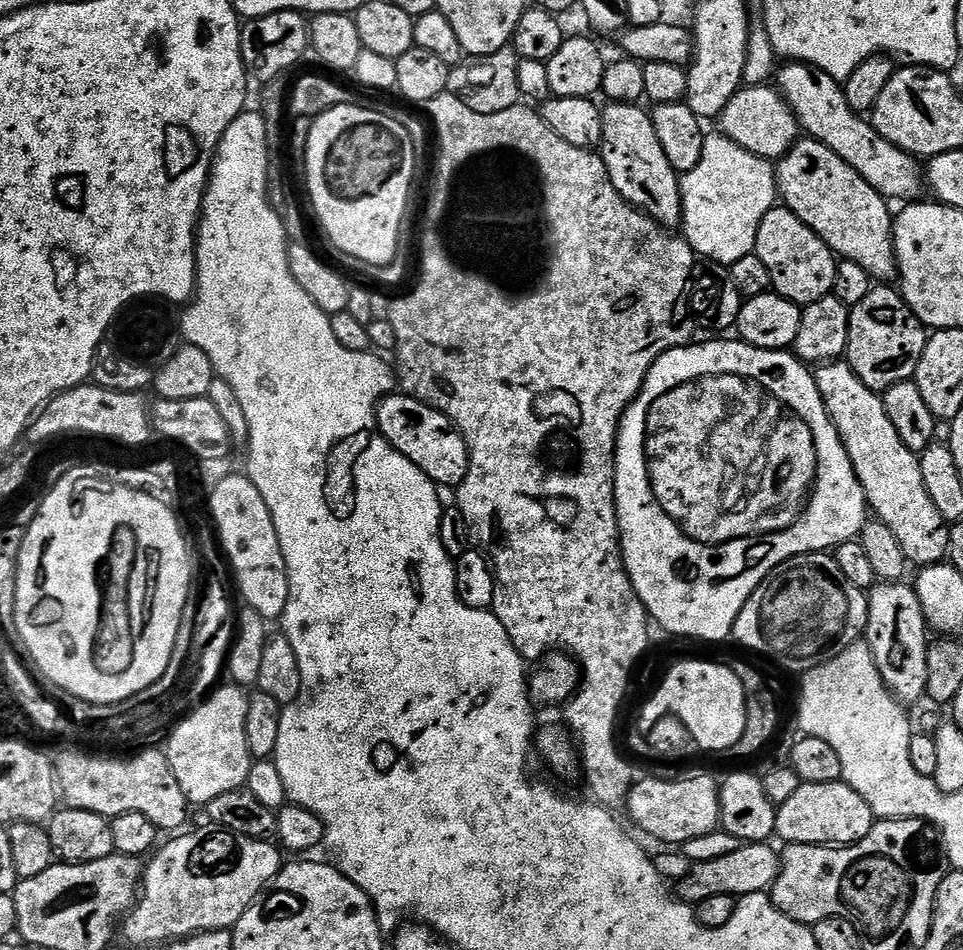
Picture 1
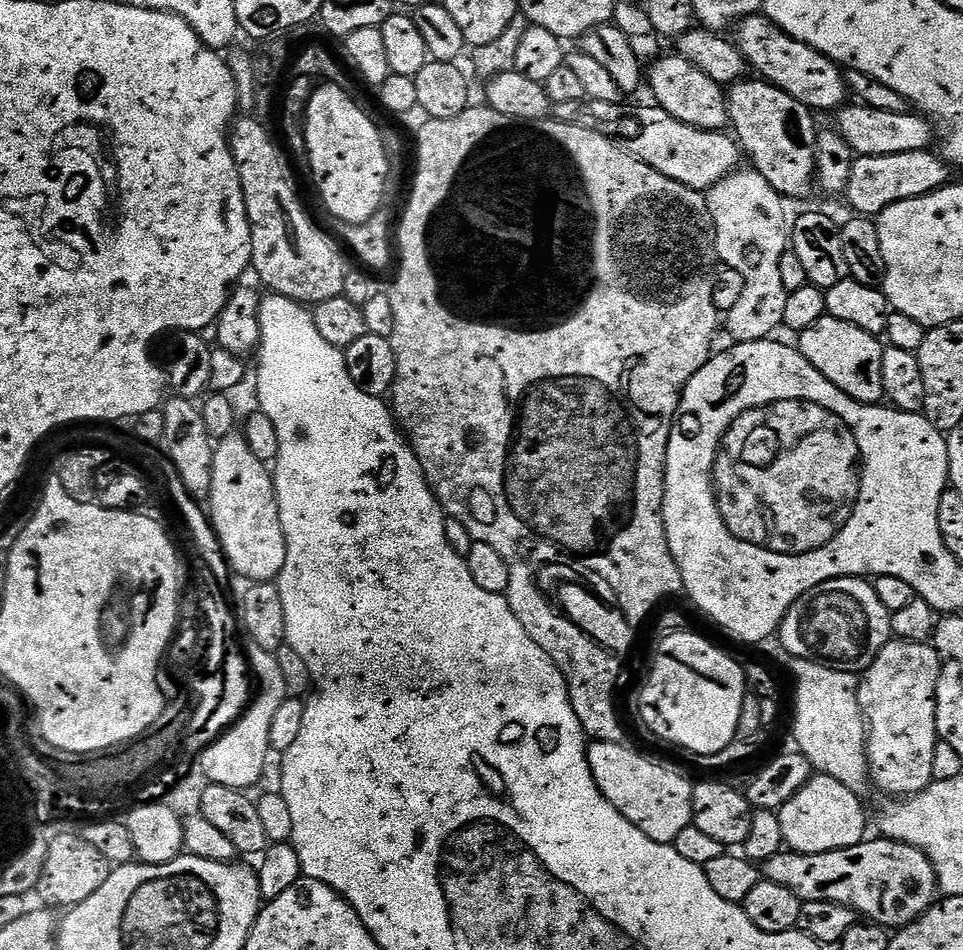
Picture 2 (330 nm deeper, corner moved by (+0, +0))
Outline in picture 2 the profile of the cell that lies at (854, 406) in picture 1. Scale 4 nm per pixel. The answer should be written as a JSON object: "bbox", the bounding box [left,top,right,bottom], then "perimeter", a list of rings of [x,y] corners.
{"bbox":[798,314,885,404],"perimeter":[[[825,314],[818,318],[818,322],[814,322],[814,326],[799,332],[798,340],[798,351],[806,358],[806,362],[810,362],[810,366],[814,366],[814,370],[822,373],[827,380],[834,382],[838,390],[863,404],[878,404],[885,399],[882,386],[885,345],[877,337],[866,330],[858,330],[858,326],[850,326],[850,322],[842,322]]]}

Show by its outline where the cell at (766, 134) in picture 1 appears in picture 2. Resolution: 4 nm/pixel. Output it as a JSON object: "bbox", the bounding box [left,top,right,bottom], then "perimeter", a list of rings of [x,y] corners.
{"bbox":[646,54,729,132],"perimeter":[[[678,54],[661,55],[651,61],[646,72],[647,87],[652,87],[655,103],[666,114],[678,118],[678,122],[686,122],[686,126],[701,128],[707,132],[722,132],[729,127],[728,98],[725,89],[714,78],[706,78],[702,70],[690,66],[686,58]]]}

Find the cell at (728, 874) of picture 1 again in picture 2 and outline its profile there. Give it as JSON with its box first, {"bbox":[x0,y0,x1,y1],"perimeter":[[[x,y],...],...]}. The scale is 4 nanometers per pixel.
{"bbox":[762,838,937,930],"perimeter":[[[865,838],[854,846],[826,854],[781,850],[774,858],[763,861],[762,876],[786,886],[786,890],[794,890],[802,902],[840,904],[871,923],[899,930],[914,923],[937,899],[936,868],[922,850],[897,840],[879,839]]]}

